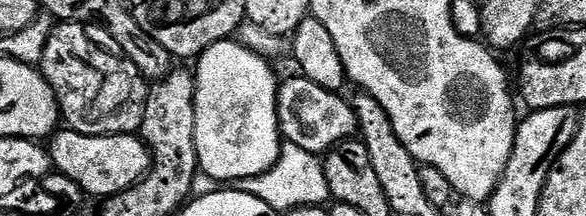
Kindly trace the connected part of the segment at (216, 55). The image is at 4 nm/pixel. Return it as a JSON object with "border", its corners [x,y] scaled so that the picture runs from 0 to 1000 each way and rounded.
{"border":[[[401,176],[358,208],[333,278],[331,343],[331,653],[340,787],[369,829],[370,852],[396,856],[404,838],[437,824],[474,745],[481,676],[473,440],[478,384],[464,333],[466,296]]]}

